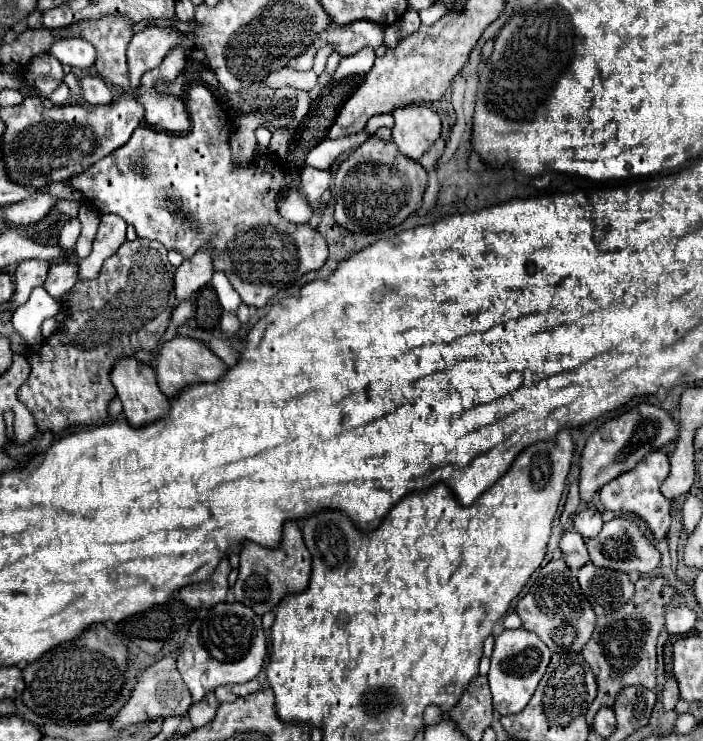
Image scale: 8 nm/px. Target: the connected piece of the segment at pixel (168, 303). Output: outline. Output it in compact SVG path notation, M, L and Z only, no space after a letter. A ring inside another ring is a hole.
M150 239L124 241L124 243L120 245L120 249L118 249L114 255L110 255L110 257L106 259L106 263L102 265L102 271L100 271L100 275L98 275L96 279L92 279L92 281L78 281L76 287L72 287L72 291L68 291L68 293L64 295L64 303L66 303L68 309L70 309L70 317L64 321L66 327L62 327L64 331L58 329L54 335L50 335L50 337L42 343L42 347L40 347L38 351L32 351L32 353L26 351L26 357L28 357L30 365L32 365L32 373L30 373L30 377L26 379L26 383L24 383L24 385L20 387L20 391L18 391L18 399L20 399L20 401L30 409L30 413L34 415L40 433L46 433L46 431L48 431L48 433L52 433L52 435L60 435L60 433L64 433L64 431L68 431L68 429L72 429L72 427L78 427L78 425L96 425L96 423L102 423L102 421L106 419L110 401L116 397L116 389L114 389L114 385L112 385L112 381L110 381L110 371L112 371L114 363L120 361L120 359L124 359L124 357L136 355L140 349L152 353L154 357L158 355L158 343L160 343L160 339L162 339L162 335L164 335L164 331L166 331L166 327L168 327L168 319L170 319L170 313L172 313L172 309L174 309L174 271L176 271L176 269L170 265L170 261L168 261L166 255L168 255L166 247L162 247L162 243L158 243L158 241L150 241Z

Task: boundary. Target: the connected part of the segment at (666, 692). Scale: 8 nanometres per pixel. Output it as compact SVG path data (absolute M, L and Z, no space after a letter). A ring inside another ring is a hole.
M666 677L664 687L662 687L662 705L664 705L664 709L670 711L670 709L674 709L676 701L678 701L678 683L674 677Z

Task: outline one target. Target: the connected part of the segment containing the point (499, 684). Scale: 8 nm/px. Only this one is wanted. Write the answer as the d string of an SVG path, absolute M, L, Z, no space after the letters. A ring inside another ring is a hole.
M506 629L502 635L496 637L494 641L494 653L492 653L492 665L490 665L490 673L488 673L488 681L490 681L490 691L494 697L494 709L500 715L512 715L522 711L530 697L534 695L538 681L542 679L548 663L550 663L550 649L546 647L546 643L542 643L542 639L538 639L538 635L534 635L532 631L526 629Z

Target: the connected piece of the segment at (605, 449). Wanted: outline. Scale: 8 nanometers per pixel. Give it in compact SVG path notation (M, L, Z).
M640 403L636 407L636 411L638 413L622 413L618 417L608 419L586 441L586 447L584 447L582 459L580 459L580 498L584 499L586 503L591 501L592 495L596 491L600 491L602 485L610 483L620 473L634 469L634 465L640 463L648 453L660 449L662 445L666 445L678 437L680 425L676 425L674 417L668 411L664 411L662 407L654 407L650 403Z

